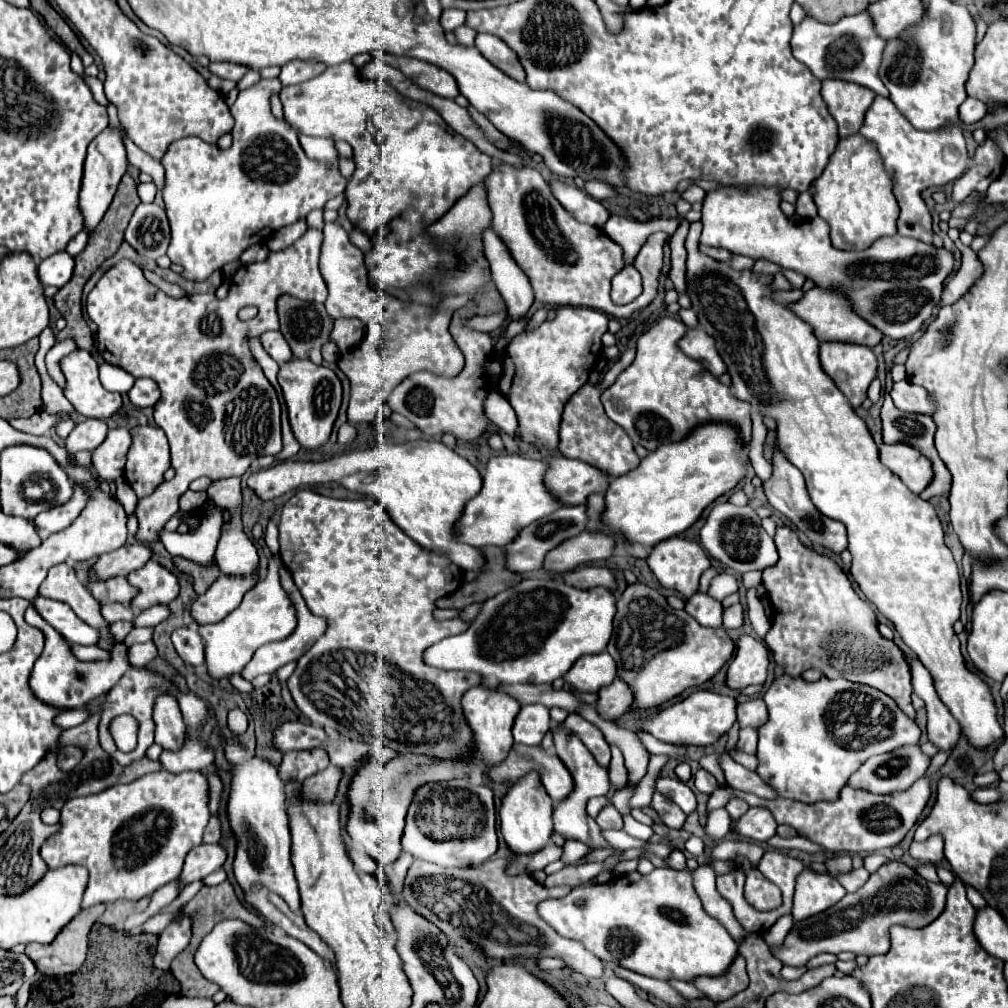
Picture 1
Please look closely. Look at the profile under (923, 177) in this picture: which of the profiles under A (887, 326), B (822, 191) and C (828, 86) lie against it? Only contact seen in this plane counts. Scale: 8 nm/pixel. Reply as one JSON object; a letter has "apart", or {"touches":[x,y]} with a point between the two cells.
{"A":{"touches":[914,238]},"B":{"touches":[887,173]},"C":{"touches":[865,113]}}

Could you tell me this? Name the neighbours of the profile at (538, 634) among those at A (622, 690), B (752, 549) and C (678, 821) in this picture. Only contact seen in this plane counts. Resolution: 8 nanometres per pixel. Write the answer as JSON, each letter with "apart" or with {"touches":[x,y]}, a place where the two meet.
{"A":"apart","B":"apart","C":"apart"}

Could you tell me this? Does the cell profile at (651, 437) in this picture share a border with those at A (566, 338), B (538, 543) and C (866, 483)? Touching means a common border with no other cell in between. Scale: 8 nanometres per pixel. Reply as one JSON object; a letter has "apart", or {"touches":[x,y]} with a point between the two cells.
{"A":"apart","B":"apart","C":{"touches":[741,399]}}

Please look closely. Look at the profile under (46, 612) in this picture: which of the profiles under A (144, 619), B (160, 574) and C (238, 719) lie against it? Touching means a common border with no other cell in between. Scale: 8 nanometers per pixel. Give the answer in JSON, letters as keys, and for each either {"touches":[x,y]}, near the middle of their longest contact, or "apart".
{"A":"apart","B":"apart","C":"apart"}

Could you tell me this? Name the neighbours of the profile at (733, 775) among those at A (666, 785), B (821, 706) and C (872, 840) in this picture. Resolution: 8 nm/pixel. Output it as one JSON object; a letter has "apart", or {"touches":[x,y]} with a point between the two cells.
{"A":"apart","B":{"touches":[766,783]},"C":{"touches":[750,792]}}

